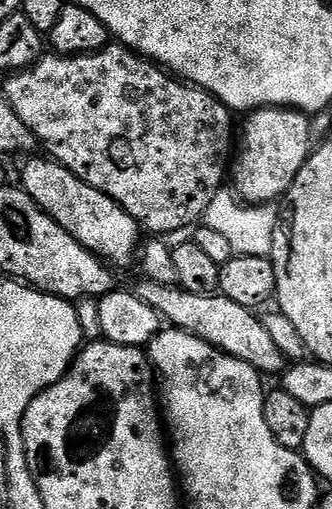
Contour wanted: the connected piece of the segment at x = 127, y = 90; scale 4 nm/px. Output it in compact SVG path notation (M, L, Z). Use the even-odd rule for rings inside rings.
M115 41L109 42L108 46L102 48L97 55L45 54L44 58L23 76L23 79L30 94L40 95L40 99L36 99L32 103L33 113L40 115L40 123L44 126L41 131L38 131L38 139L41 144L45 143L48 146L47 154L55 162L70 169L70 173L74 173L79 179L86 181L86 185L106 193L106 197L110 197L118 205L122 205L122 209L126 209L126 213L130 213L130 217L134 217L145 232L152 231L148 233L168 237L171 231L180 231L183 227L188 226L191 228L203 220L210 201L214 201L216 194L225 186L224 175L226 179L230 171L230 156L234 151L234 129L232 133L234 115L226 104L215 99L208 91L173 77L159 63L153 63L151 59L146 59L131 51L124 44Z

